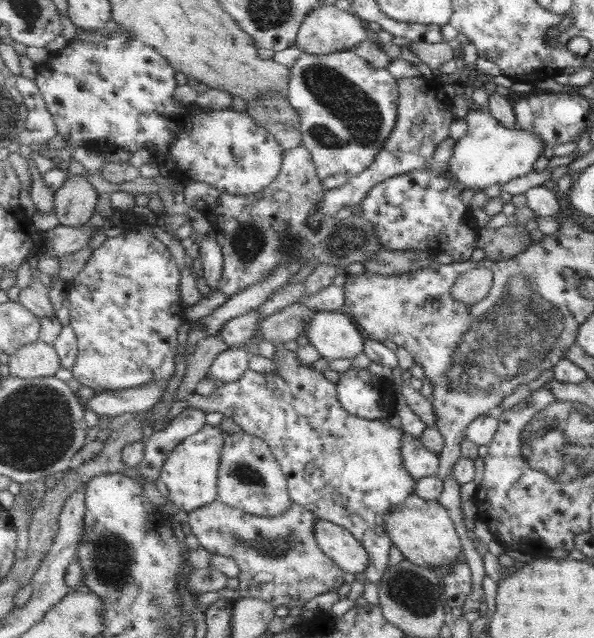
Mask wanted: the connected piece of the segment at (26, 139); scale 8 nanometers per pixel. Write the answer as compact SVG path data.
M19 75L18 86L30 110L27 130L21 133L19 141L30 147L49 144L51 140L55 140L59 136L60 131L38 82L36 79Z

